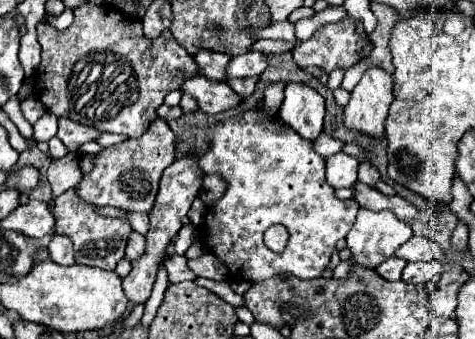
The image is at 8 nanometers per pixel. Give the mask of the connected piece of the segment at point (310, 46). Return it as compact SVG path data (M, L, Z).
M345 17L345 19L337 21L337 23L319 27L307 41L295 45L295 49L293 49L293 61L299 67L319 67L319 69L323 69L327 73L331 73L333 69L349 69L349 67L353 67L355 63L359 63L363 59L361 51L369 43L371 41L369 41L367 35L357 33L355 21L349 19L349 17Z

